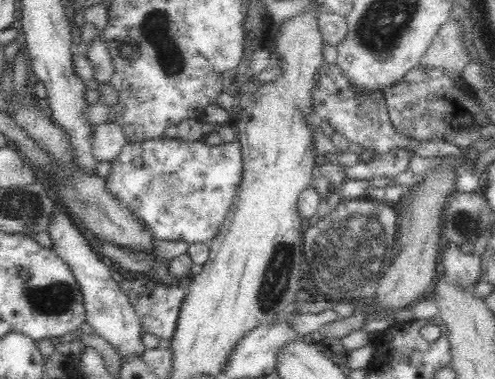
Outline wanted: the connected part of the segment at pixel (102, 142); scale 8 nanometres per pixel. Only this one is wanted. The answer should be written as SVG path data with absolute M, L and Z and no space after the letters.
M108 120L101 125L94 126L91 145L94 156L99 162L113 161L126 142L124 131L119 124Z

